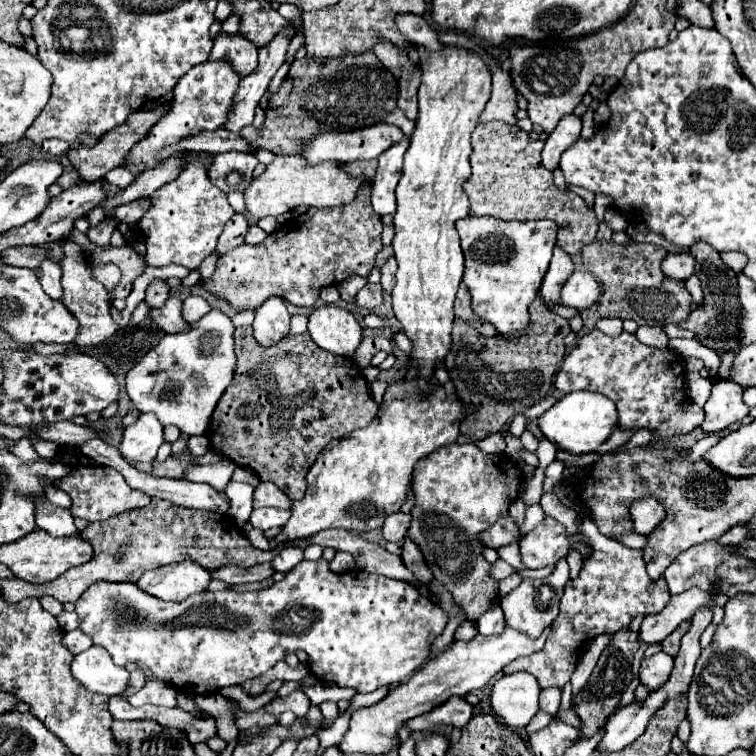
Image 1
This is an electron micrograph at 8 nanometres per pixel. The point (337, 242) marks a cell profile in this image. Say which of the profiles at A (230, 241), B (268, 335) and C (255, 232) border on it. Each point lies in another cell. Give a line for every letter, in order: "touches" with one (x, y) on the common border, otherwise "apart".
A: touches (232, 249)
B: touches (270, 297)
C: touches (256, 243)

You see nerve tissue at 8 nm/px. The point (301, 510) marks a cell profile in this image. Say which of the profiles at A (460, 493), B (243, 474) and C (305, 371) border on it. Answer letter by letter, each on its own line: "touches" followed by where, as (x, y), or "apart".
A: touches (427, 455)
B: apart
C: touches (327, 445)

